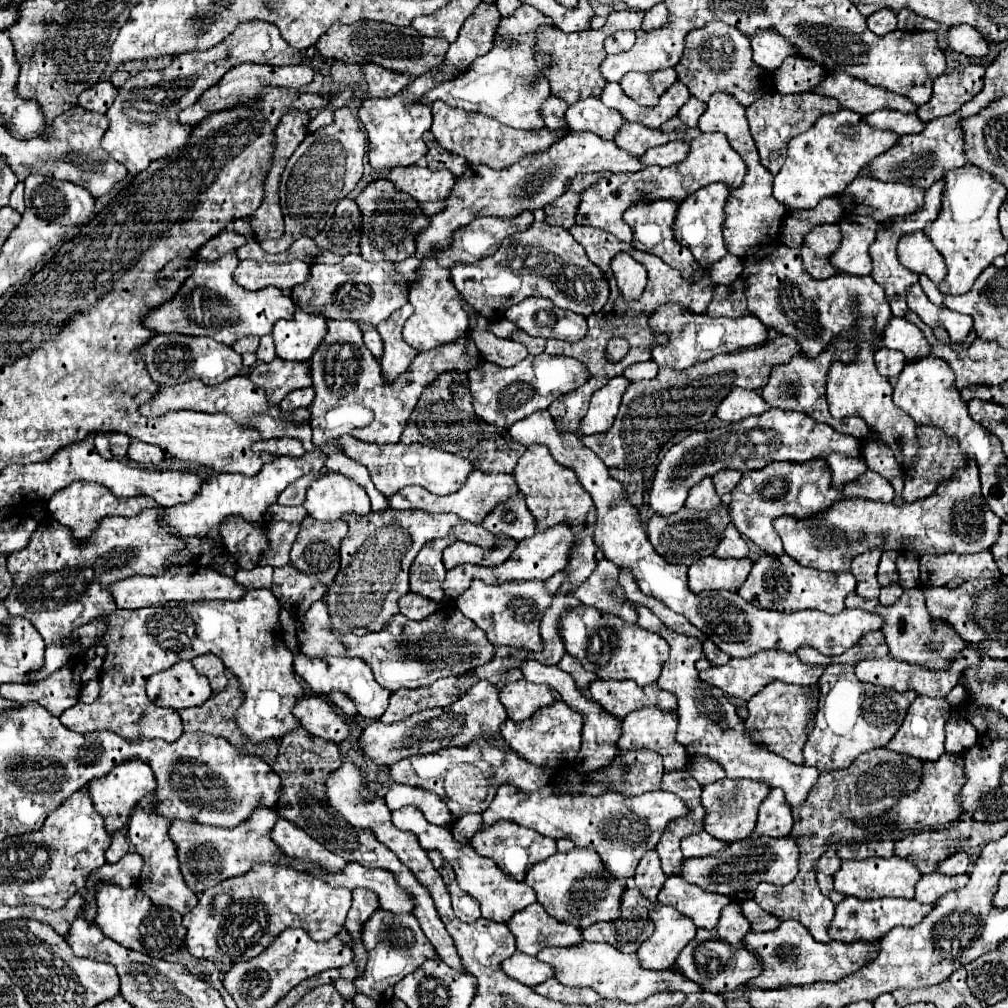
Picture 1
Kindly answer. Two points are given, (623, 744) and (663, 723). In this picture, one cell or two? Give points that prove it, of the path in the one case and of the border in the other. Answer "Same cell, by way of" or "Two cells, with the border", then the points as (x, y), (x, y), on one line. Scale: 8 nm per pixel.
Same cell, by way of (627, 738)

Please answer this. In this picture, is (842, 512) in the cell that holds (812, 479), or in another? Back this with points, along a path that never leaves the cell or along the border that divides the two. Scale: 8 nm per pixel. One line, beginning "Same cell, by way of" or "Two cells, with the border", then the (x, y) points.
Two cells, with the border (810, 518), (817, 516), (820, 512), (825, 512), (828, 508), (842, 500), (854, 498), (867, 500)

